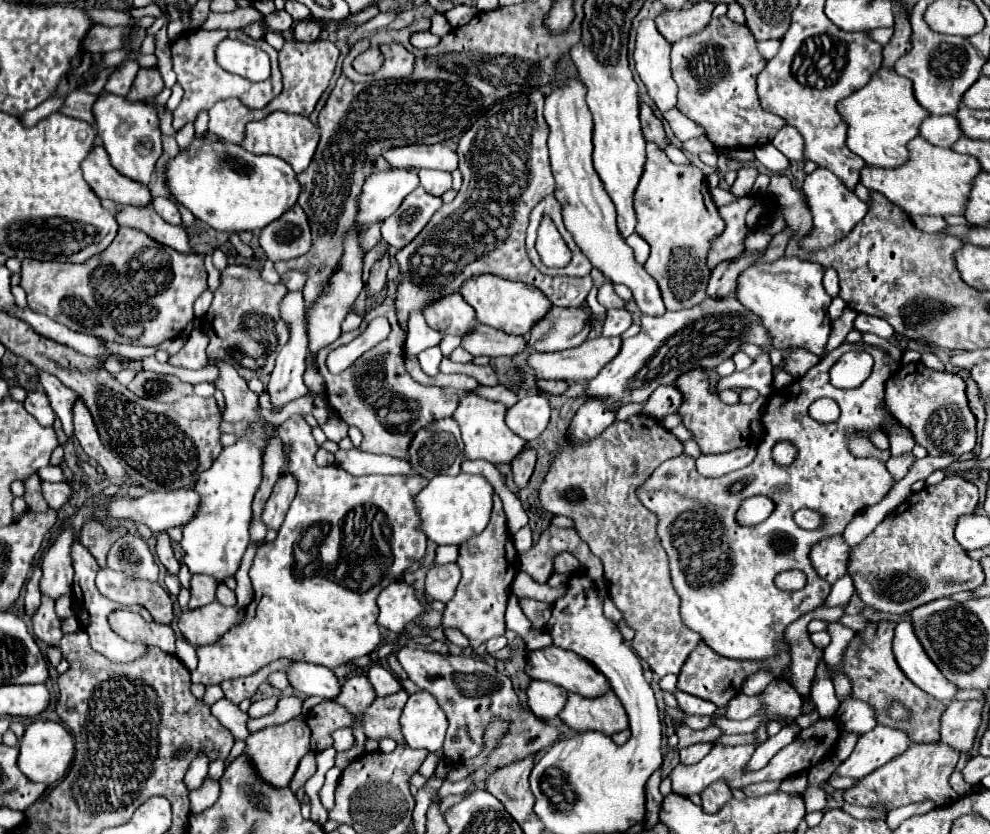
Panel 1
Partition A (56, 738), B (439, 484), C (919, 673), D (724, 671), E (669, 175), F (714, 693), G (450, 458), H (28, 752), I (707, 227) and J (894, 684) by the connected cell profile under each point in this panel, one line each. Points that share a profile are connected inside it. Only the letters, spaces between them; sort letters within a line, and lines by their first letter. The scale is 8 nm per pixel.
A H
B
C
D F
E I
G
J

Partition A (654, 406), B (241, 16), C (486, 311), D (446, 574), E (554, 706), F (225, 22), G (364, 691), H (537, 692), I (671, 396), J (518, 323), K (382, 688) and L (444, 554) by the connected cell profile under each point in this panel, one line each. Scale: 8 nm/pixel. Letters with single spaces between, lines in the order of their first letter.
A I
B F
C J
D
E H
G
K
L

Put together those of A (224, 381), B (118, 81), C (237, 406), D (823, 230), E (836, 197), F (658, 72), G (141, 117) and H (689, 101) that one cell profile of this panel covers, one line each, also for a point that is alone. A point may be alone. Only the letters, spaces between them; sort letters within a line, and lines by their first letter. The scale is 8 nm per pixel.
A C
B
D E
F
G
H

